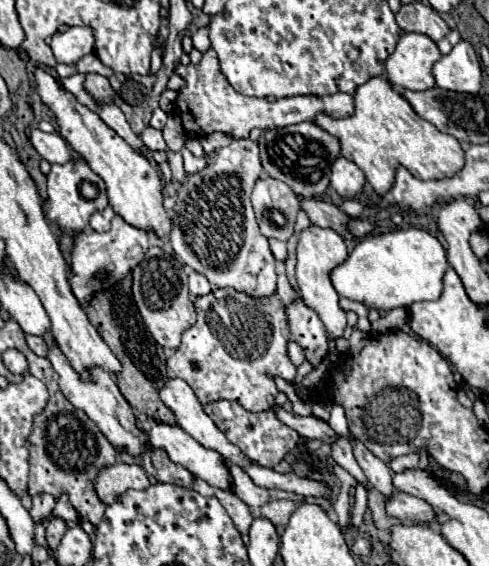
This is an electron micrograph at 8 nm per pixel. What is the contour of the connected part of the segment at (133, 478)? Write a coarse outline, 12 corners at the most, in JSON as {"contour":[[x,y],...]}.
{"contour":[[104,466],[92,484],[110,504],[120,492],[144,490],[150,482],[140,466]]}

